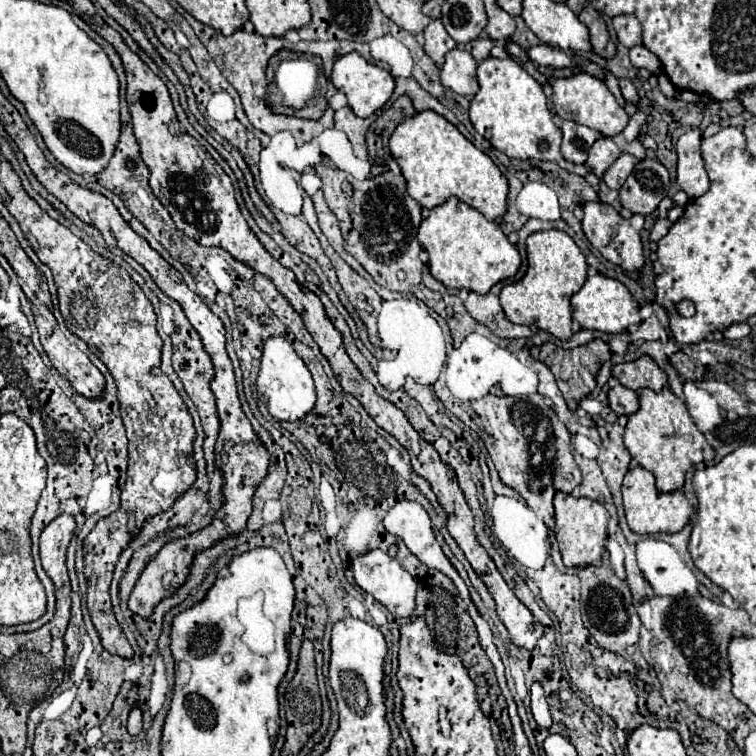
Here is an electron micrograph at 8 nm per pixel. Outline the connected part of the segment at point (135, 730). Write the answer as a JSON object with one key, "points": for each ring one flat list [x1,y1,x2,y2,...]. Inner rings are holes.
{"points":[[135,702,133,710,129,712,127,730,129,730,129,734,131,734,131,736,137,736,137,734,141,732,141,728,143,728,143,712,141,712,141,708,139,708,139,702]]}

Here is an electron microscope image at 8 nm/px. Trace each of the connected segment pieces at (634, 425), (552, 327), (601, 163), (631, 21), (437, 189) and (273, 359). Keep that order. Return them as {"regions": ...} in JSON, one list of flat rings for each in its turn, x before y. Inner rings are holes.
{"regions":[[[667,386,661,392,653,392,651,388,639,390,639,410,629,416,623,440,637,464,655,474,657,488,661,492,681,490,685,472,698,462,703,462,704,458,710,461,715,456,714,449,689,416,685,402]],[[533,232,527,238,527,264,525,276,513,284,503,286,499,294,507,318,515,324,543,328,559,340,569,340,573,336,569,298,583,286,587,278,587,262,583,252,565,232]],[[601,138,601,140,595,140,593,148,589,150,589,160,587,160,587,166,593,168,595,176,603,176,603,172,621,156,621,150,617,148,617,144,613,142,613,138]],[[629,14,615,16,613,26,615,26,617,38,619,38,619,42,623,46,633,48,633,46,641,44,641,24,639,24,639,20,635,16,629,16]],[[433,110,417,112,397,124,389,138,389,150,407,182,407,192,423,208,431,210,449,196,479,210,487,220,497,220,507,212,507,178,489,156,477,150,451,122]],[[273,336,265,342,261,370,259,370,259,378,257,378,257,392,267,402,267,410,277,420,283,420,283,422,303,420,315,408,317,394,315,394,311,372,305,366,305,362,295,354,293,346,281,336]]]}

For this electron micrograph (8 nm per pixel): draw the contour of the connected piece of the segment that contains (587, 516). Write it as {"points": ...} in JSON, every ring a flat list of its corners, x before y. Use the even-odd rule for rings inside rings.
{"points":[[555,492,555,534,557,542,563,554,563,564,567,568,571,566,599,566,603,556,603,544,607,540,607,522,609,514,607,510,591,498,573,498,565,492]]}

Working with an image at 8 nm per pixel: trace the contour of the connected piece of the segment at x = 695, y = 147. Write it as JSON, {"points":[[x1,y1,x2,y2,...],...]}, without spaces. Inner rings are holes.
{"points":[[693,128,685,132,677,140,677,146,675,146,677,156,679,156,677,184,689,198,703,196,709,190,709,178,705,172,699,144,701,144,701,132,699,128]]}

